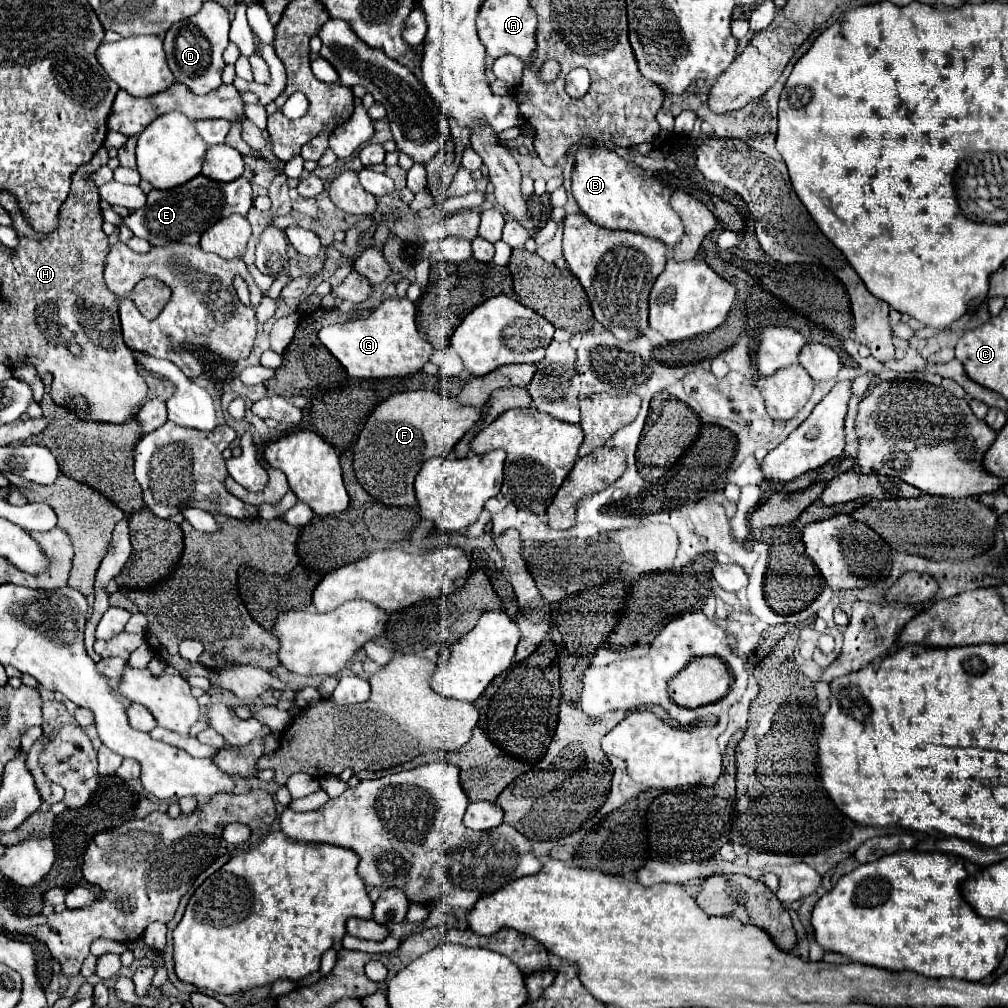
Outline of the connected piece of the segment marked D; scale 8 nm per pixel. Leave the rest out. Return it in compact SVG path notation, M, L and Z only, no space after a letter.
M206 1L196 15L180 23L174 23L166 31L164 51L168 57L170 71L174 73L176 81L186 85L194 95L206 95L222 85L220 81L220 75L224 69L222 53L228 45L228 31L230 31L228 11L216 1Z

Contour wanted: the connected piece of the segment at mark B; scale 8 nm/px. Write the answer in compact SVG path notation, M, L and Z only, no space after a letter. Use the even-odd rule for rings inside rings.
M606 147L578 149L576 167L572 173L572 195L582 213L600 227L640 233L662 241L668 249L672 249L684 233L680 217L670 207L672 191L654 177L648 177L638 165Z

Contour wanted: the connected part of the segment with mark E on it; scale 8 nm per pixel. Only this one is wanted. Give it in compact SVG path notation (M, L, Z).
M198 175L192 181L168 191L152 189L148 193L146 205L130 213L124 219L124 225L136 237L146 239L150 245L168 245L172 241L198 245L202 233L222 217L228 217L232 213L246 215L252 205L250 201L252 201L252 185L246 177L238 177L236 181L230 183L218 183L204 175Z

